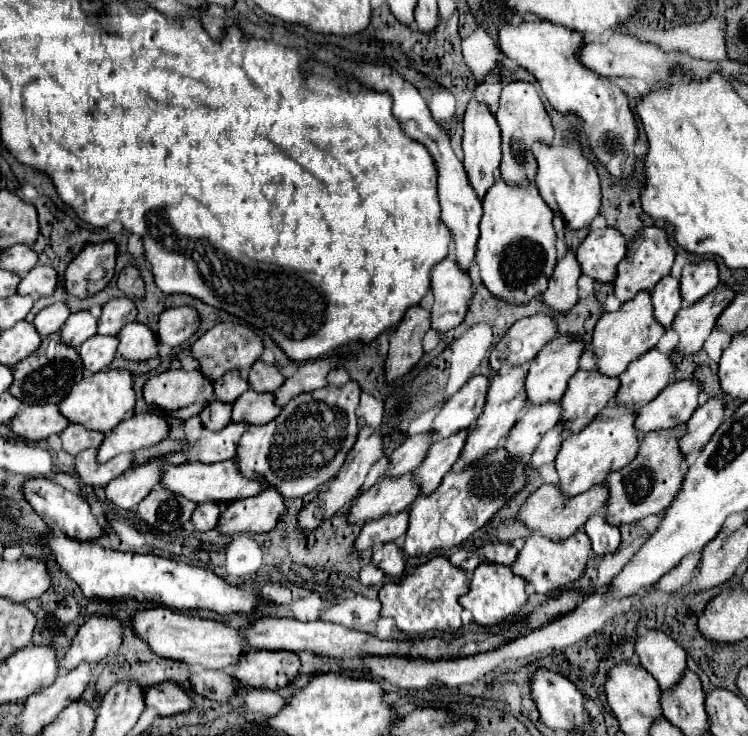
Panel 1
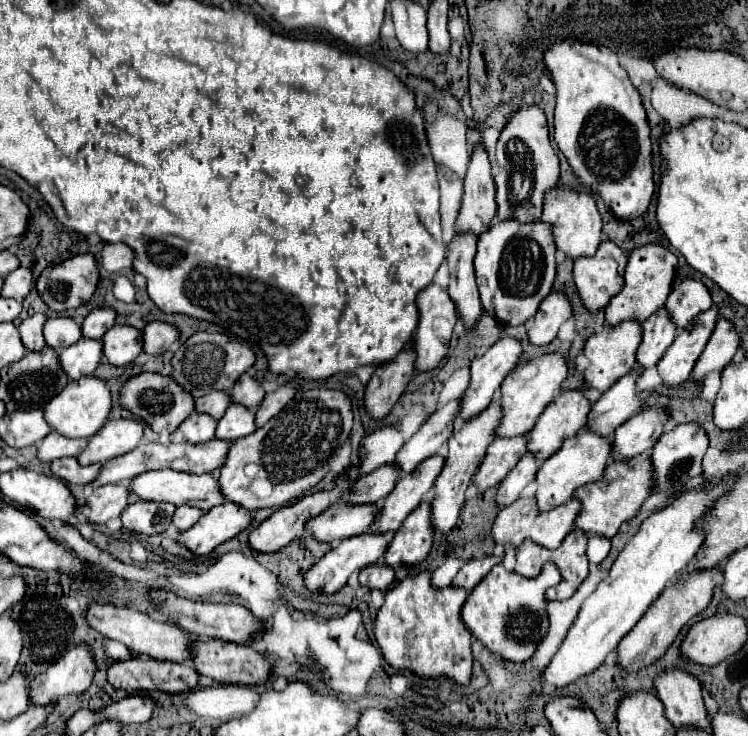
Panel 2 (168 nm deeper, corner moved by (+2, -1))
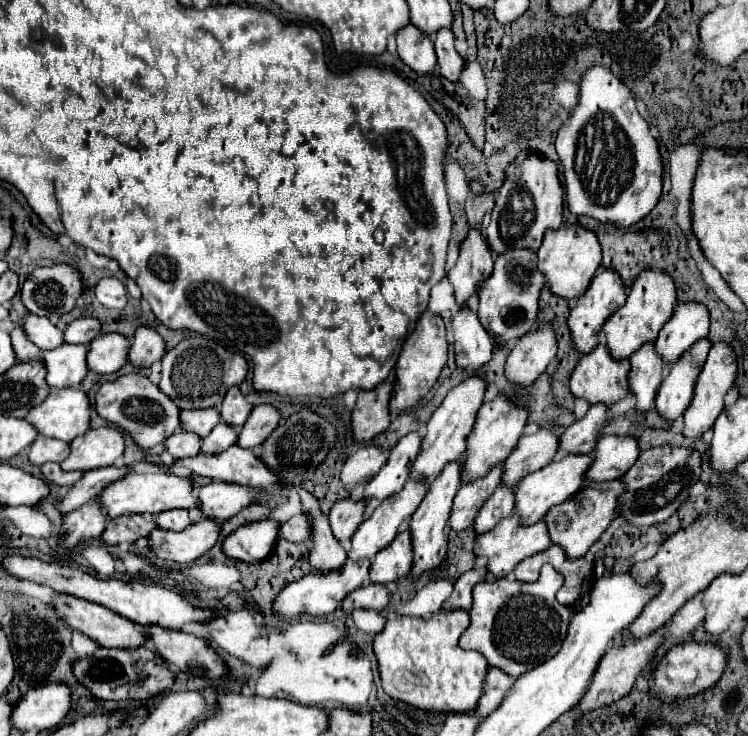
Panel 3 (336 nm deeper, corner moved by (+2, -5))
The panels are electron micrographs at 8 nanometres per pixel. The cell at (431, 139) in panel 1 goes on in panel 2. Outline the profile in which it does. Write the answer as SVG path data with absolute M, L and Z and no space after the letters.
M454 234L448 242L448 268L450 268L450 286L448 294L456 302L458 314L466 328L472 328L482 314L482 302L474 280L474 254L476 254L474 234Z

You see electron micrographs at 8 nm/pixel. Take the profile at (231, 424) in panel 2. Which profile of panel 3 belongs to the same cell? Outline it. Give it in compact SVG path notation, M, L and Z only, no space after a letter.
M220 422L204 440L202 440L202 454L220 454L226 448L234 446L238 438L238 430L232 426L226 426L224 422Z

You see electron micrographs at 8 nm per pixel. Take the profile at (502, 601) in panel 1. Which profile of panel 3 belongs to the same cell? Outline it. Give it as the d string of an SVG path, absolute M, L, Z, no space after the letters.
M550 564L542 566L540 578L536 582L502 578L476 584L472 590L474 602L470 610L470 626L460 636L460 646L464 650L482 652L490 666L496 666L514 678L546 662L560 650L572 618L572 610L556 602L560 584L562 576L552 570Z

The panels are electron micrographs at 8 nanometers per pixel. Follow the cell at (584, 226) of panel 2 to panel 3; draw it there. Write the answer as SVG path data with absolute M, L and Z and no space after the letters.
M562 226L560 230L548 232L538 250L538 270L542 270L546 278L546 288L564 300L580 298L590 286L596 270L600 268L602 250L594 232L578 228L578 226Z

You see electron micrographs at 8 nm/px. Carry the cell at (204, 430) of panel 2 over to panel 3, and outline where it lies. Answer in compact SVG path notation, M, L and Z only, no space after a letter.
M178 428L170 438L166 438L164 450L174 460L182 460L182 458L196 456L200 452L200 444L202 444L202 440L196 434L188 434L188 432L184 432L184 430Z

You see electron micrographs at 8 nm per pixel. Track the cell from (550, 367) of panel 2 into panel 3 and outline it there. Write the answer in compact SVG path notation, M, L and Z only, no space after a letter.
M496 396L490 402L484 402L478 410L478 418L474 422L474 430L466 438L466 458L462 462L462 482L474 482L478 478L484 478L490 468L504 462L504 458L516 448L524 426L526 426L528 412L524 408L518 408L504 396Z

